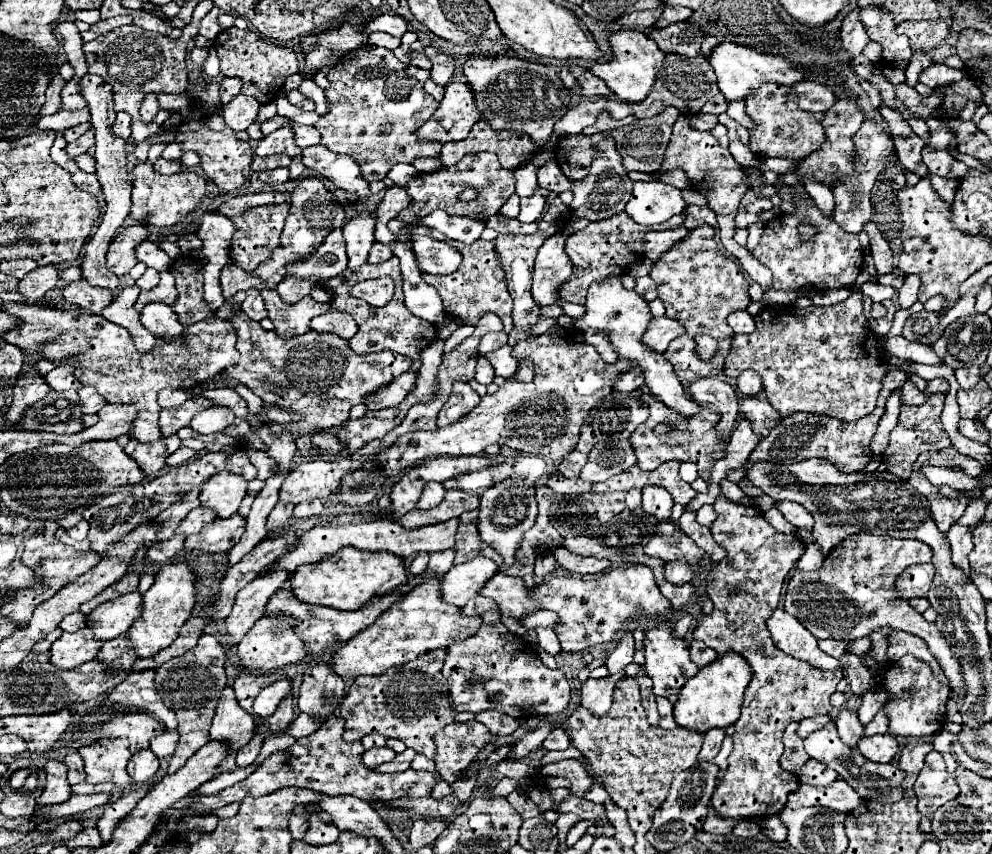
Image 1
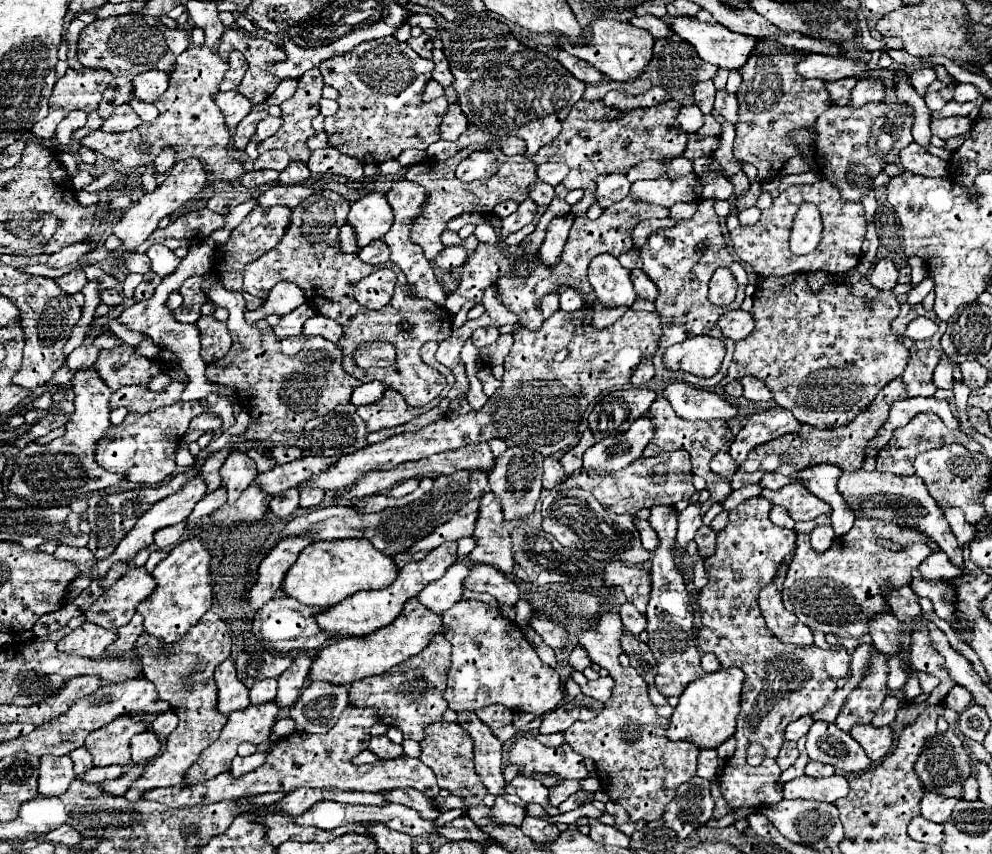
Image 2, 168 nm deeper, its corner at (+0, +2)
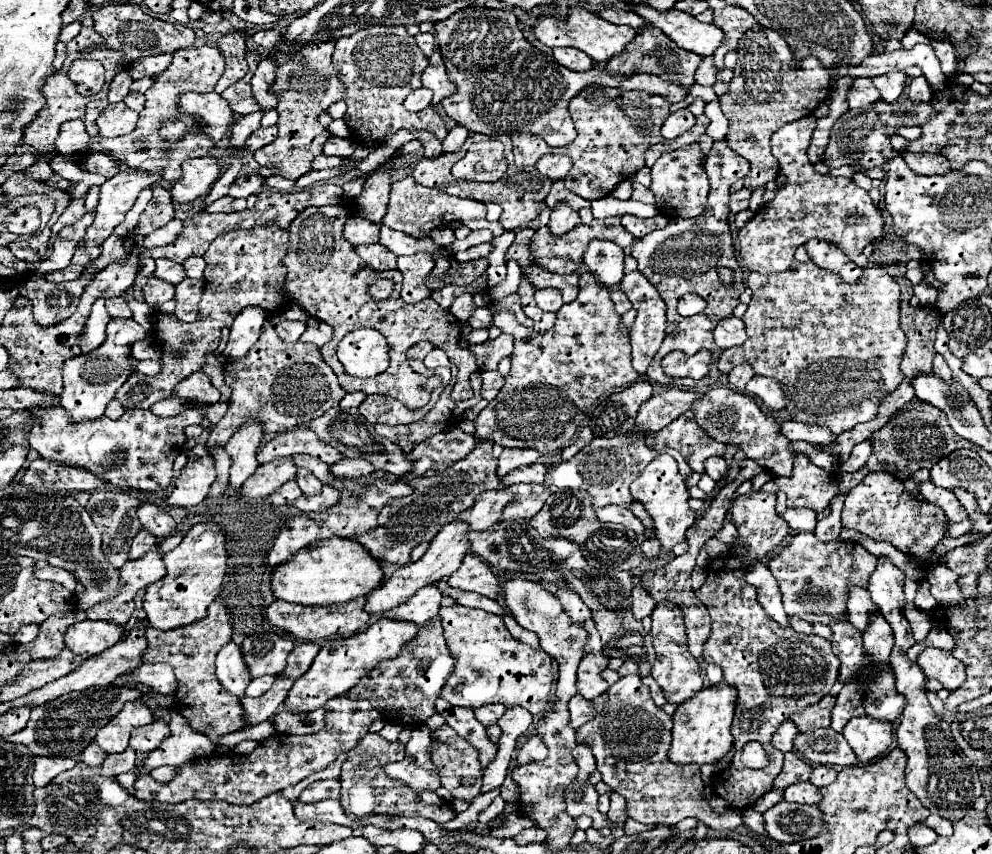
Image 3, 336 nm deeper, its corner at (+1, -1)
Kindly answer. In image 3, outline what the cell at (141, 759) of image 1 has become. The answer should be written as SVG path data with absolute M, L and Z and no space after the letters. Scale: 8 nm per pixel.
M154 720L146 726L134 728L132 736L130 736L130 746L138 752L138 754L148 754L152 750L156 750L162 740L166 740L170 736L170 728L168 722L164 720Z

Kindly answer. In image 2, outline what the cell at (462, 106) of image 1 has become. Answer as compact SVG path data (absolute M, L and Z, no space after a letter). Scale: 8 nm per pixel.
M457 101L451 103L447 113L445 113L445 117L443 117L443 121L441 121L441 125L439 125L441 139L445 139L445 141L459 139L459 135L467 129L467 125L469 125L469 121L463 115L463 111L459 109L459 103Z

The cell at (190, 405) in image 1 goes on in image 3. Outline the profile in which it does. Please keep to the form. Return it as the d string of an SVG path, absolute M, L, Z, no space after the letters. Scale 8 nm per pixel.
M36 406L30 412L34 416L34 424L28 432L30 448L42 458L84 468L104 482L142 492L168 488L174 458L184 450L184 426L202 424L202 412L196 408L188 408L172 418L158 418L150 410L134 408L126 410L118 420L100 416L88 422L74 422L62 406Z

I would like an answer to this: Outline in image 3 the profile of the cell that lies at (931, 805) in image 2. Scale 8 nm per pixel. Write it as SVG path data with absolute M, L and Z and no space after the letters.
M928 816L924 820L926 826L930 826L938 836L950 836L952 834L952 824L946 822L944 818L938 818L938 816Z

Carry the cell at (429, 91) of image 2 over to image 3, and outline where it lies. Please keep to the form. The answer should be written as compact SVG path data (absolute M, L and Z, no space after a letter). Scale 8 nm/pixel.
M418 88L418 90L412 90L406 100L404 100L404 108L406 110L412 110L412 112L420 112L424 108L430 106L430 100L432 100L432 90L426 90L426 88Z

